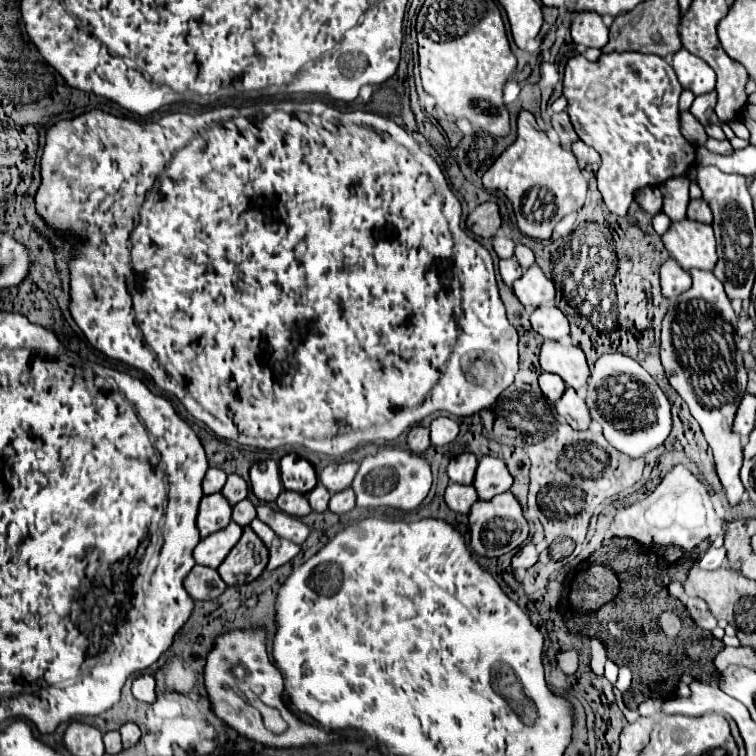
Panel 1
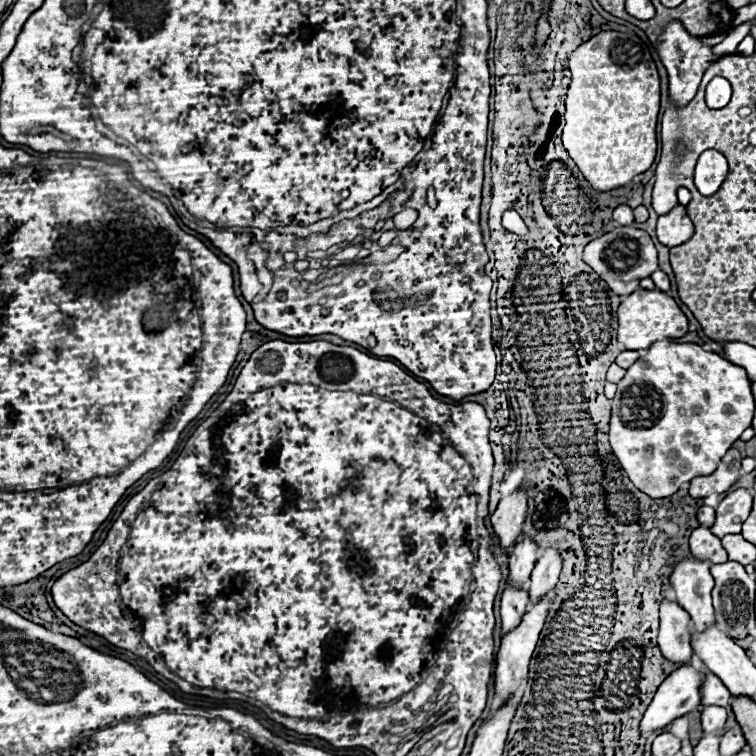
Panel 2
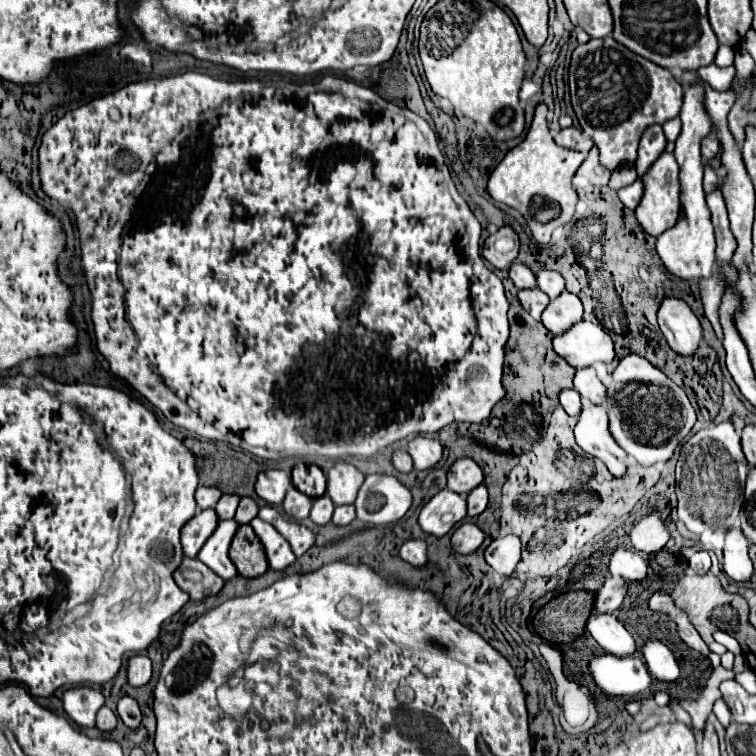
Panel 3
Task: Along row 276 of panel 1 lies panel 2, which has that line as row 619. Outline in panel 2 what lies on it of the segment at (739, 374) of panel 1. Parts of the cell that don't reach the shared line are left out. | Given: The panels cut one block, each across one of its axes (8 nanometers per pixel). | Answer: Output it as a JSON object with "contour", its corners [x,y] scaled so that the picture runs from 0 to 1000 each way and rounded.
{"contour":[[[910,735],[899,741],[886,762],[894,783],[894,796],[907,804],[921,836],[931,836],[947,825],[942,804],[944,765],[939,759],[939,743]]]}

